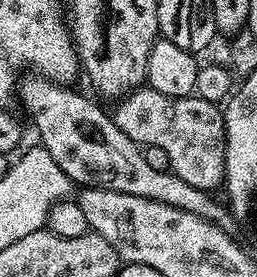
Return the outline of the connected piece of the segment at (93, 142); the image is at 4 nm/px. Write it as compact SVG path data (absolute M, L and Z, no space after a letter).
M32 71L22 74L16 84L18 100L22 101L29 114L35 115L35 125L41 137L40 144L61 167L63 173L70 178L72 184L79 187L103 188L127 195L137 195L137 197L159 201L165 205L191 212L199 218L216 224L223 230L229 231L234 228L234 216L224 202L222 204L213 199L214 196L210 192L197 190L170 170L155 171L149 167L140 145L121 131L108 112L106 114L93 100L71 90L75 89L54 83L51 79Z

